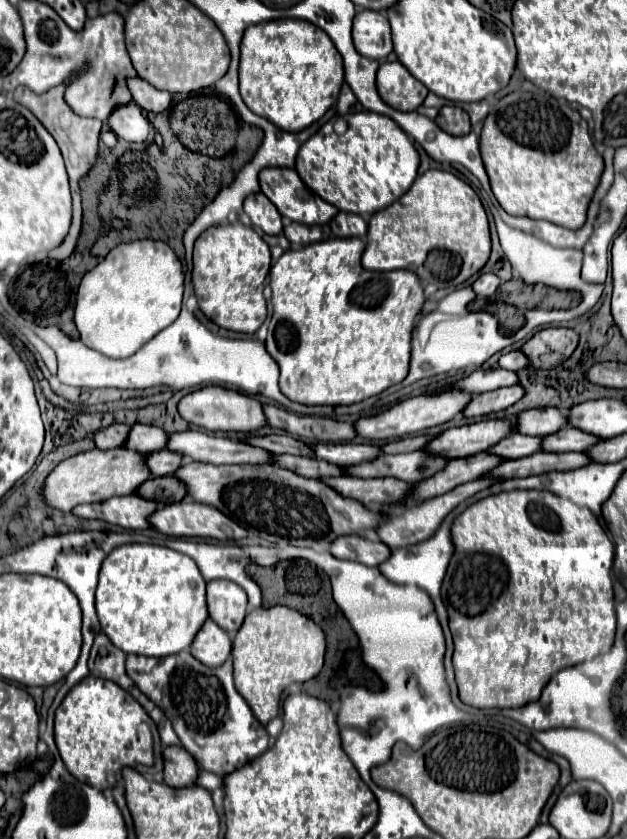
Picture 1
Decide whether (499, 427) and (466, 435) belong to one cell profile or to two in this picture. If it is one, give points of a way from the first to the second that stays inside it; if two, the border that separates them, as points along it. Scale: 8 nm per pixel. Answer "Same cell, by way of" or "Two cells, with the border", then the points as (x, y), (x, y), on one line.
Same cell, by way of (484, 432)

